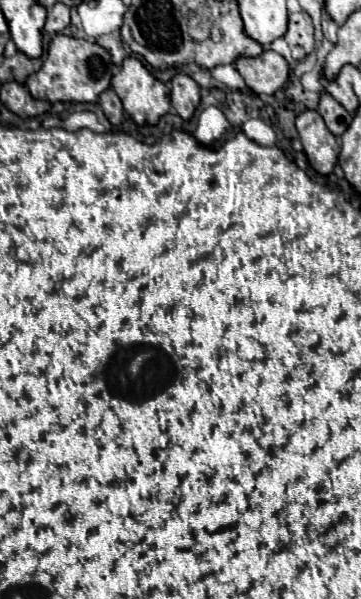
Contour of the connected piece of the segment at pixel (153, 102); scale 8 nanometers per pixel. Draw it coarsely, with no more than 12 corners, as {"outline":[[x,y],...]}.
{"outline":[[135,56],[111,86],[137,124],[171,108],[169,86]]}

